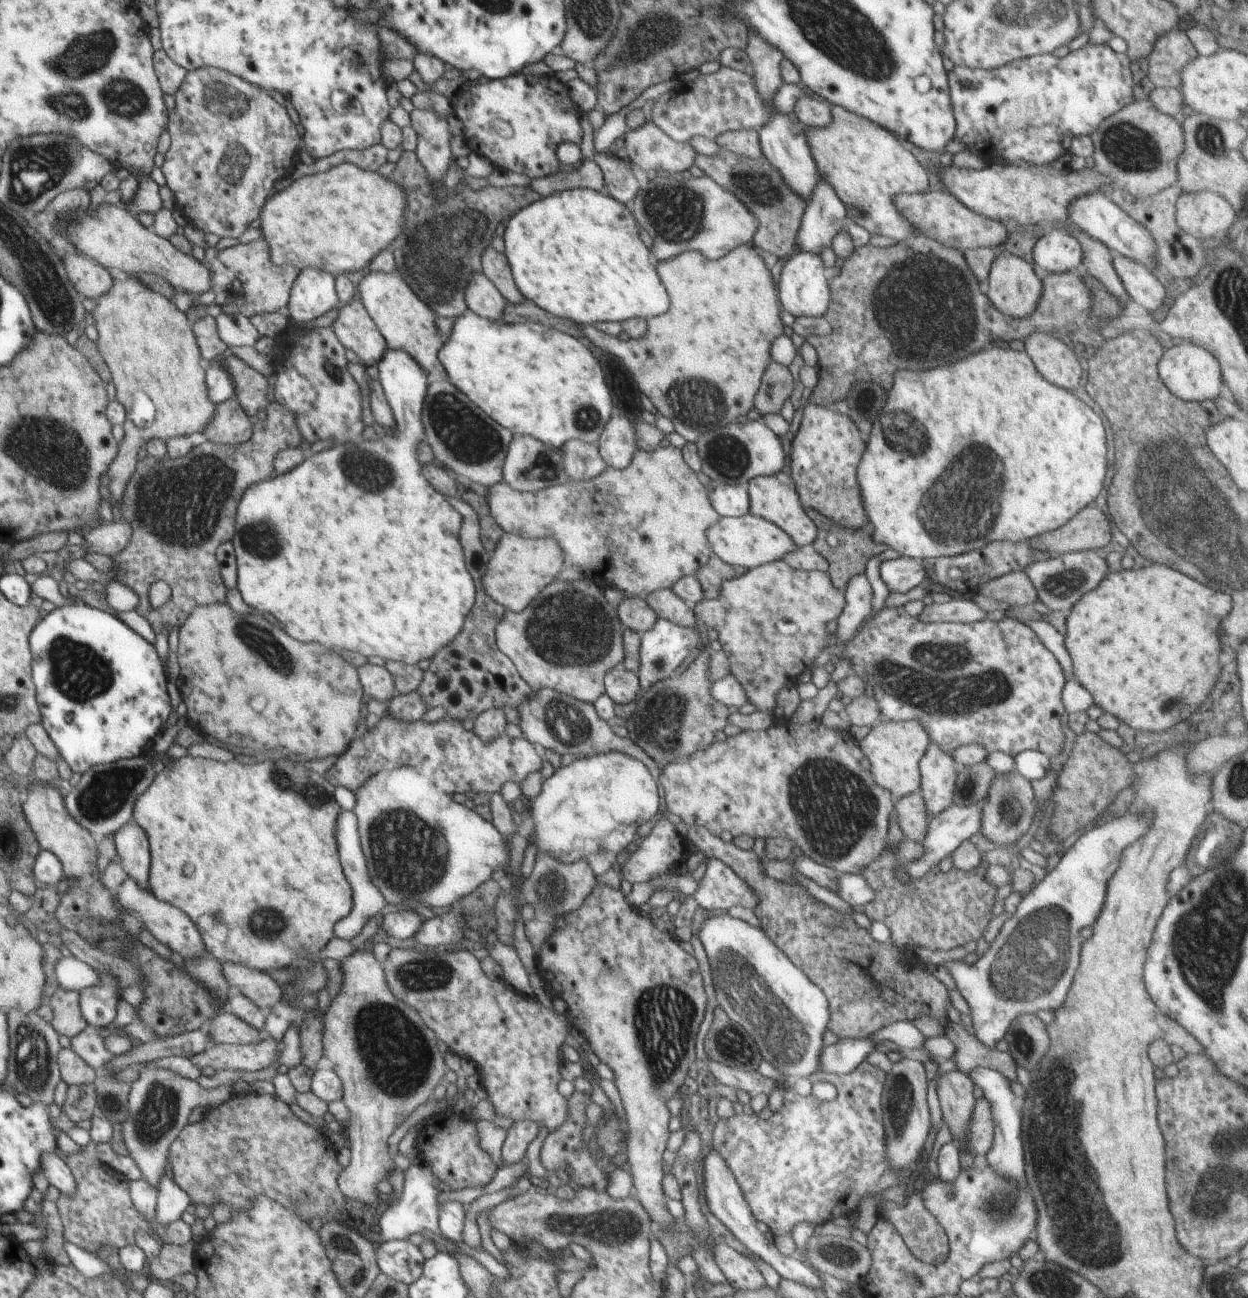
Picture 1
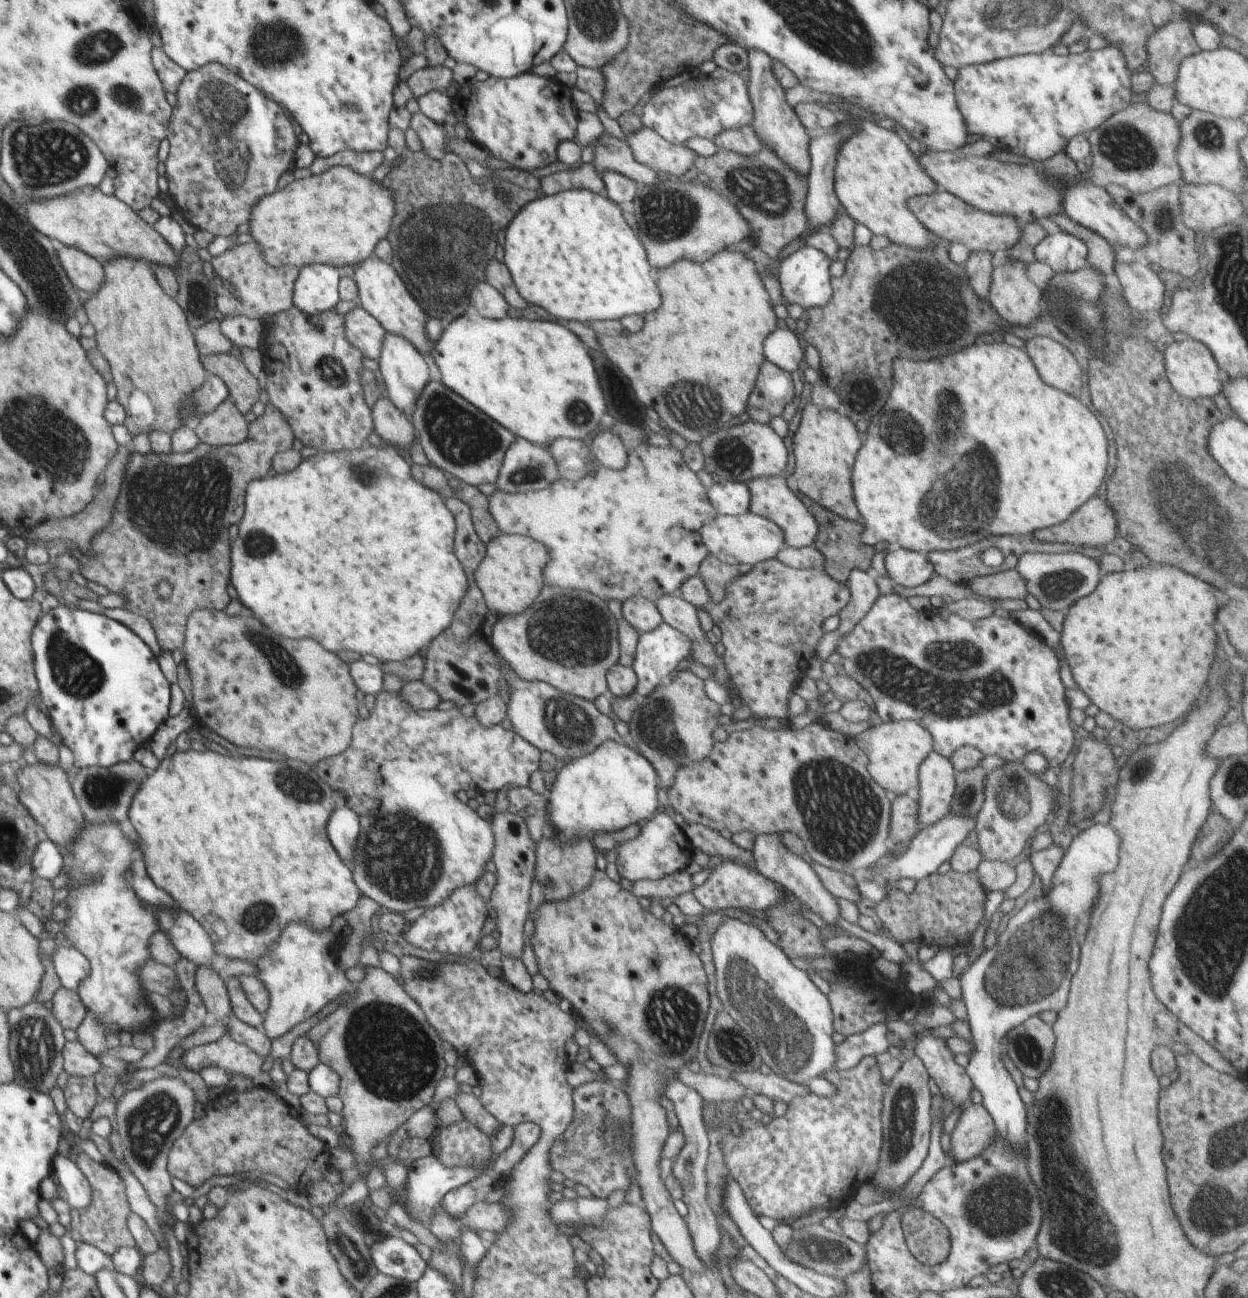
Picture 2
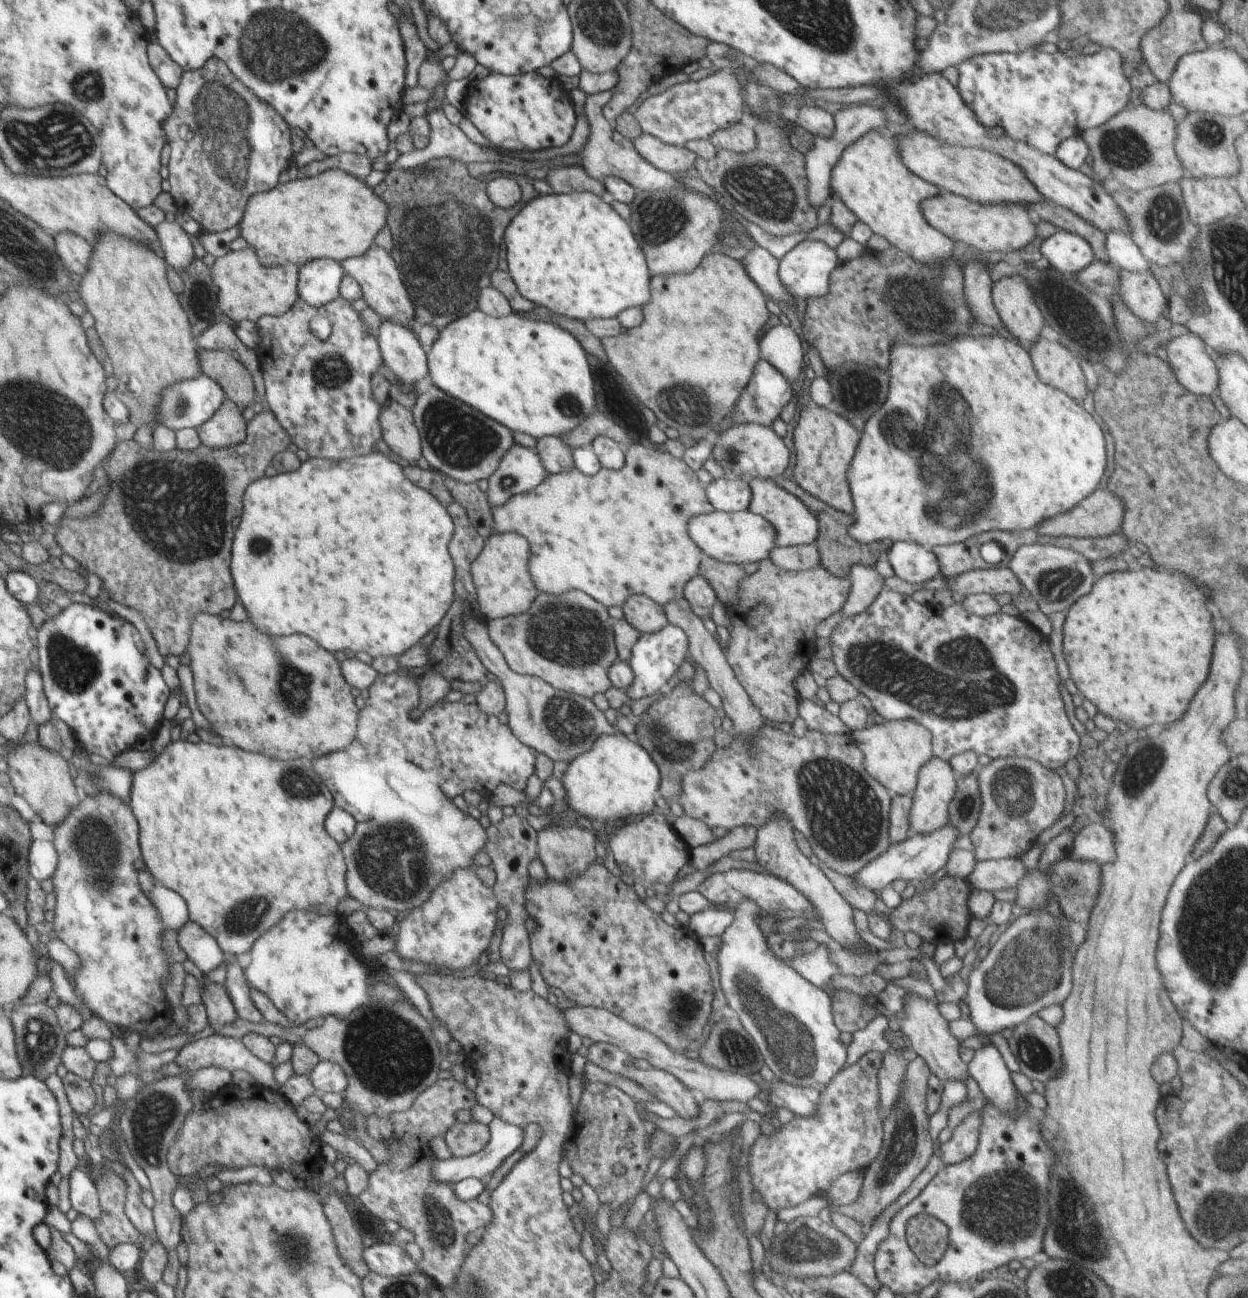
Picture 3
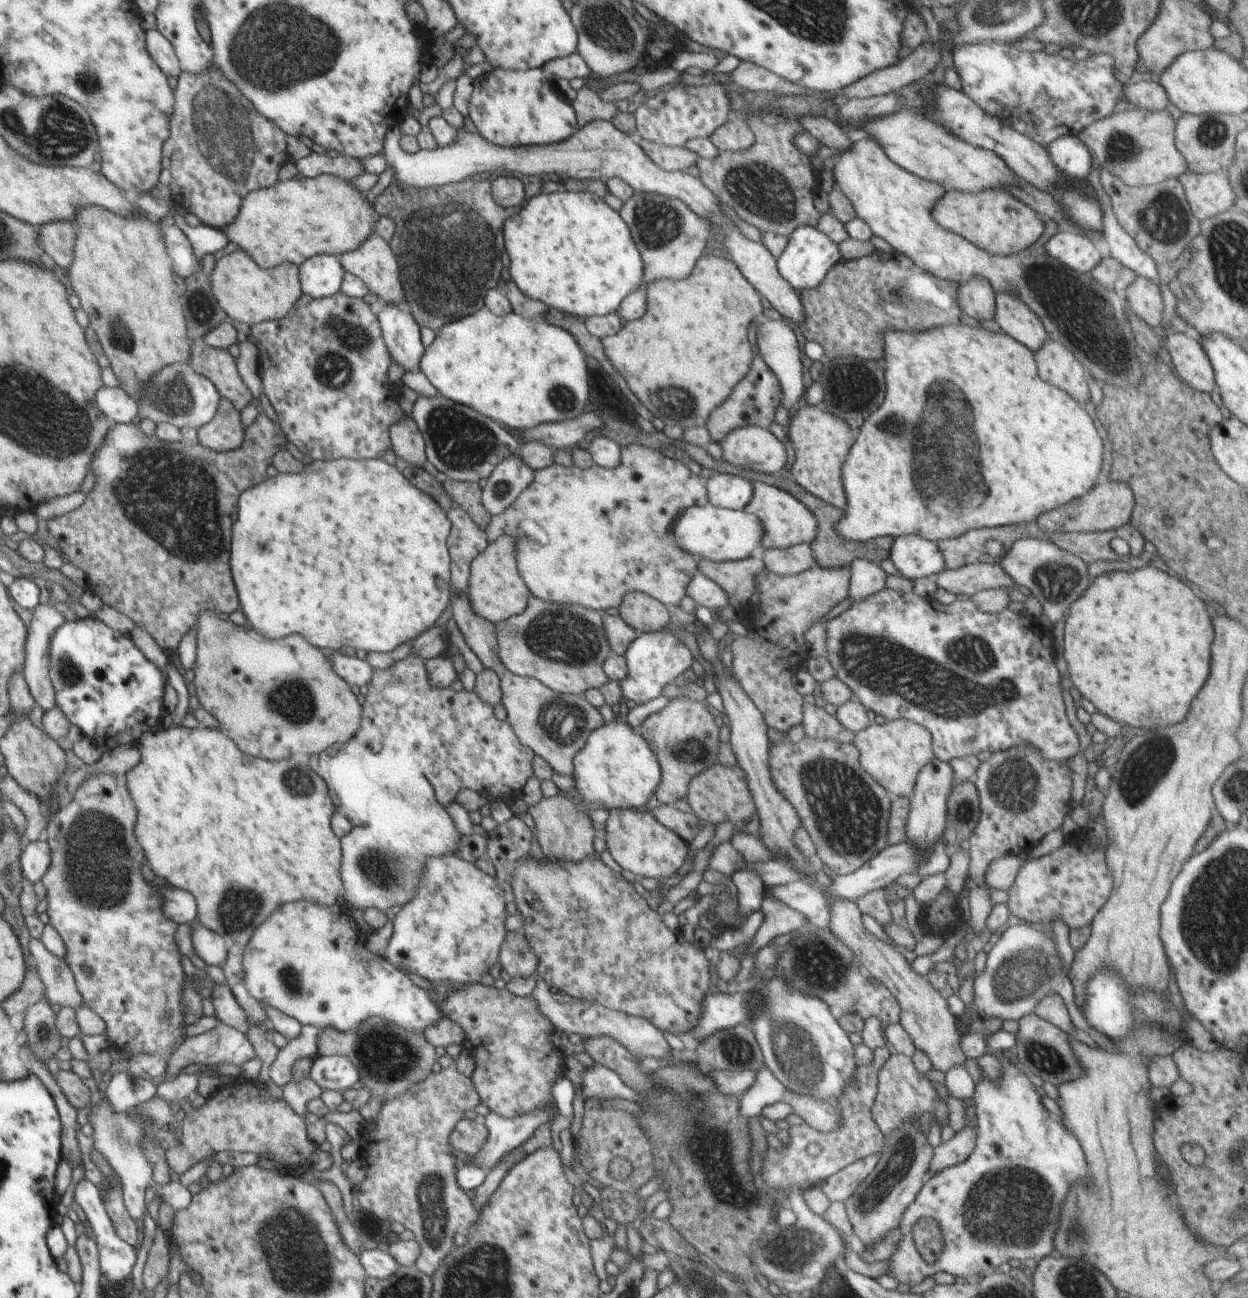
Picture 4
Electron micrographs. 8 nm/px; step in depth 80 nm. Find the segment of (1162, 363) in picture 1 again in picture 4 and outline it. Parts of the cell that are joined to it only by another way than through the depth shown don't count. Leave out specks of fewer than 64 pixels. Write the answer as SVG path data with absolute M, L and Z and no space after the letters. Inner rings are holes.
M1169 332L1165 339L1173 368L1176 368L1182 381L1193 390L1211 393L1216 386L1215 376L1200 341L1174 332Z

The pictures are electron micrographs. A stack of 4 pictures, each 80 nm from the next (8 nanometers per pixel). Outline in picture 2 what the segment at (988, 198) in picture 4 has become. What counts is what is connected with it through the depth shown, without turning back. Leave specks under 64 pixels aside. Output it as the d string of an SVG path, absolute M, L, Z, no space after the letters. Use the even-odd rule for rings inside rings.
M948 191L910 197L910 212L936 237L949 244L964 244L970 251L1006 250L1012 248L1021 235L1021 222L1008 215L991 215L959 199Z

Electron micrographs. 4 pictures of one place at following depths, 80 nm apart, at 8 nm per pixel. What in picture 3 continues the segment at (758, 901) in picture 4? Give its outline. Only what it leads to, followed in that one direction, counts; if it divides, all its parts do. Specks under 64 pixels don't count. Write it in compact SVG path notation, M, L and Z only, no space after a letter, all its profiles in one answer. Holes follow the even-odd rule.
M745 899L734 910L734 920L722 934L722 946L718 952L718 990L726 995L725 1012L732 1013L746 1028L750 1038L757 1043L758 1050L761 1050L765 1065L777 1079L802 1088L825 1087L842 1067L846 1067L847 1046L840 1041L830 997L792 970L787 961L782 962L776 957L754 921L760 914L759 909L755 903Z

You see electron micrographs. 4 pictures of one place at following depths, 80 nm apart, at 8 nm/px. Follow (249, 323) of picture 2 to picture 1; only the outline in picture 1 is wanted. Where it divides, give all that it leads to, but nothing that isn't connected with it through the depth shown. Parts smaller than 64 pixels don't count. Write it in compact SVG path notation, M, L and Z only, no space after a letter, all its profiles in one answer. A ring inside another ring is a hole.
M222 312L215 321L218 334L226 346L252 346L261 337L246 315L229 315Z

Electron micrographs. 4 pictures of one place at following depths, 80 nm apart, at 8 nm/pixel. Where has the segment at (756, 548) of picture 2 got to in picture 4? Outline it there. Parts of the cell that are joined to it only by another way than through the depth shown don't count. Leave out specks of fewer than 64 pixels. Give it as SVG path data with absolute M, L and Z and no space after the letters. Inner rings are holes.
M710 502L702 505L692 504L674 520L672 528L674 542L686 554L690 554L699 563L702 560L708 562L724 562L743 560L749 558L762 543L762 522L754 515L743 509L733 510L714 506Z

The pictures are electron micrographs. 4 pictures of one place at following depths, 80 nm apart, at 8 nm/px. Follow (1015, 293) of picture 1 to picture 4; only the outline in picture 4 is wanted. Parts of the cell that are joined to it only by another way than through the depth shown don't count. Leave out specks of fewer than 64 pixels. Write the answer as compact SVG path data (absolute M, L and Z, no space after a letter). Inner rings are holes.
M998 292L995 296L998 326L1026 349L1034 353L1040 350L1049 336L1038 316L1012 292Z

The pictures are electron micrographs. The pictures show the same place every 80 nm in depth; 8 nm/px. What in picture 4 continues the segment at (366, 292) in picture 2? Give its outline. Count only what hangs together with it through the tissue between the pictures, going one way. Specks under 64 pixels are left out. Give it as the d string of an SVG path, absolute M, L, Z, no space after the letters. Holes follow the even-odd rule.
M373 231L362 242L362 246L359 246L355 251L341 254L339 261L346 272L356 275L359 280L364 282L368 286L368 290L380 298L382 304L394 304L396 302L404 305L404 289L400 280L398 260L392 252L391 244L386 242L380 234Z

